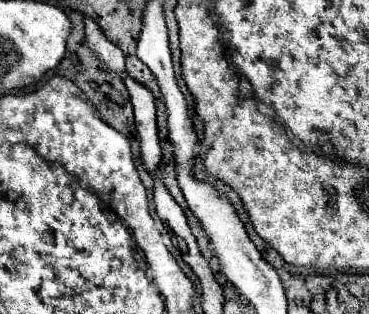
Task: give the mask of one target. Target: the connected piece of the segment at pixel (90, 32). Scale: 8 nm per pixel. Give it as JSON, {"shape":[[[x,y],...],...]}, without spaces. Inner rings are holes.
{"shape":[[[85,17],[85,43],[87,47],[101,59],[103,67],[121,79],[125,79],[125,57],[117,45],[113,45],[103,31],[99,31],[99,25],[95,25],[89,17]]]}

